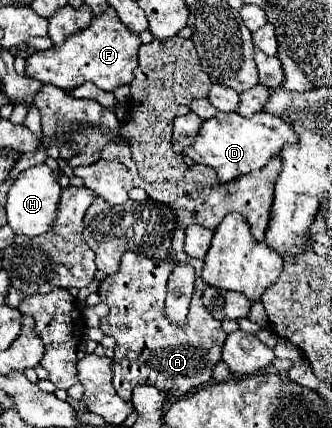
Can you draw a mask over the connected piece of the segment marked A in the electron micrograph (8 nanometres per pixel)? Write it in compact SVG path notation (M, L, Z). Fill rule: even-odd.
M177 228L171 240L171 254L181 264L191 264L195 270L195 292L189 306L187 322L183 328L173 328L165 314L165 284L167 276L173 272L173 262L163 262L149 258L139 252L125 252L121 256L119 270L107 276L99 286L99 296L109 302L111 312L101 318L101 330L115 338L113 356L113 386L123 400L131 400L131 390L135 386L157 386L169 398L181 398L191 390L197 390L211 382L215 364L221 360L221 348L227 334L221 322L215 320L201 302L201 294L207 284L201 280L203 262L191 260L183 250L185 230Z

